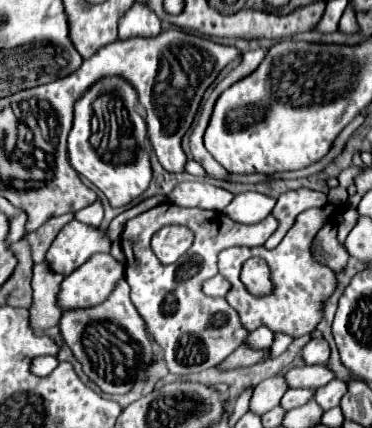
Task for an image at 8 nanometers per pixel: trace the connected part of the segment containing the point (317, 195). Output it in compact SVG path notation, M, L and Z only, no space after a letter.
M298 189L298 191L286 191L278 197L272 215L276 215L278 221L278 229L274 231L274 235L270 235L270 239L264 243L266 249L274 249L286 235L286 231L292 227L294 219L310 209L310 207L322 207L322 203L326 203L326 195L320 191L312 191L312 189Z

